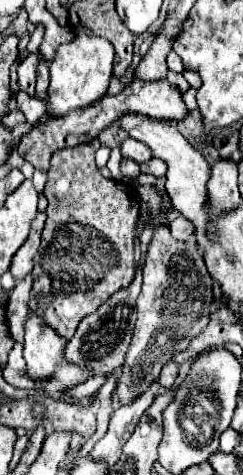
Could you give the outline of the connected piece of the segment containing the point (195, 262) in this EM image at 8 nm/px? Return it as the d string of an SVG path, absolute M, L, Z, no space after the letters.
M150 184L150 186L140 186L138 194L142 200L150 204L154 218L154 234L148 244L146 262L142 268L142 278L144 278L142 292L136 300L138 320L134 326L132 342L124 358L122 376L116 386L116 396L120 404L130 404L140 394L144 394L158 378L160 368L166 362L170 362L174 354L188 348L188 342L198 332L202 332L202 328L210 322L208 314L212 304L212 278L206 272L200 248L196 244L176 240L168 230L168 222L158 222L166 192Z

